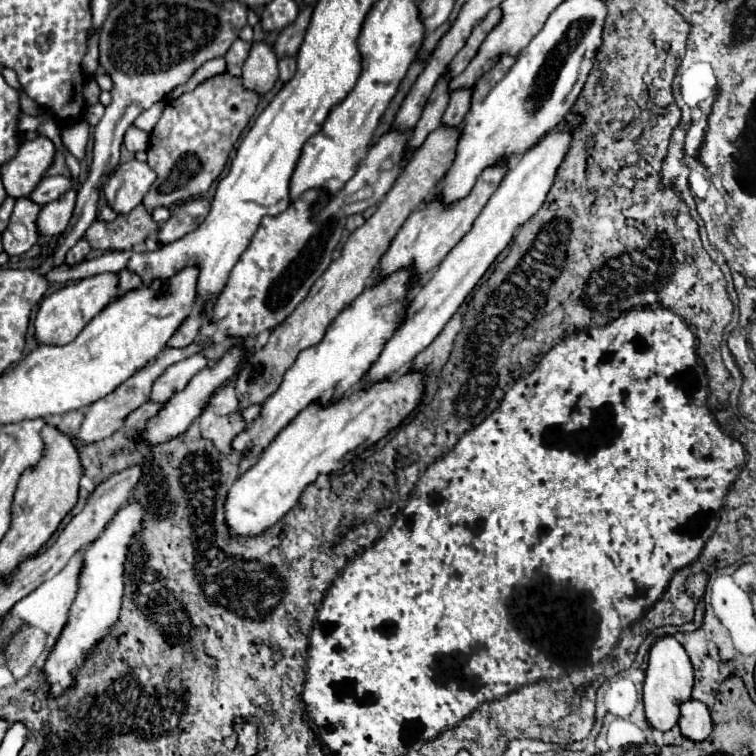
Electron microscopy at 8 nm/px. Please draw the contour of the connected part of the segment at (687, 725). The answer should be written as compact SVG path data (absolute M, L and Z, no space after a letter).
M689 699L681 703L681 719L679 719L681 733L691 741L703 741L711 733L711 715L705 703L697 699Z

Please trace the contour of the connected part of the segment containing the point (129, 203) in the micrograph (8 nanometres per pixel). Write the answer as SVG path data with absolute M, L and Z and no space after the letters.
M133 159L119 165L105 185L107 205L115 207L117 213L129 213L143 201L155 179L157 175L149 163Z

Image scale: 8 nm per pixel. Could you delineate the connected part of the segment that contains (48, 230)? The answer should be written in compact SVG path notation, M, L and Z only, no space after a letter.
M67 191L57 201L51 201L41 209L37 225L43 235L59 235L69 225L71 215L73 215L73 191Z

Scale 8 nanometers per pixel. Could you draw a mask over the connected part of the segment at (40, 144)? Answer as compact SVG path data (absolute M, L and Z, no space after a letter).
M35 137L33 141L23 141L19 153L13 161L5 163L1 169L3 185L7 195L19 199L29 197L41 183L43 175L55 161L55 145L47 137Z

